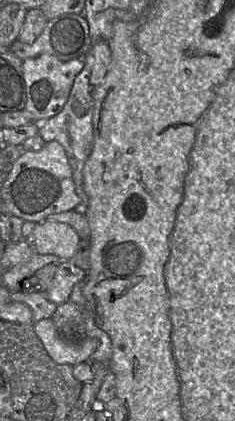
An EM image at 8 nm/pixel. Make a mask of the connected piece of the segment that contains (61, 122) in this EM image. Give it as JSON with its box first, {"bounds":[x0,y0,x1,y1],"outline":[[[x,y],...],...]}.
{"bounds":[39,61,94,213],"outline":[[[85,61],[84,68],[75,77],[73,85],[63,109],[55,116],[39,123],[39,135],[48,143],[59,142],[66,151],[68,162],[72,169],[72,178],[75,184],[75,191],[81,198],[81,203],[74,210],[79,213],[86,213],[88,197],[83,189],[83,169],[88,156],[93,147],[93,115],[94,101],[92,96],[92,86],[90,85],[91,68]]]}

